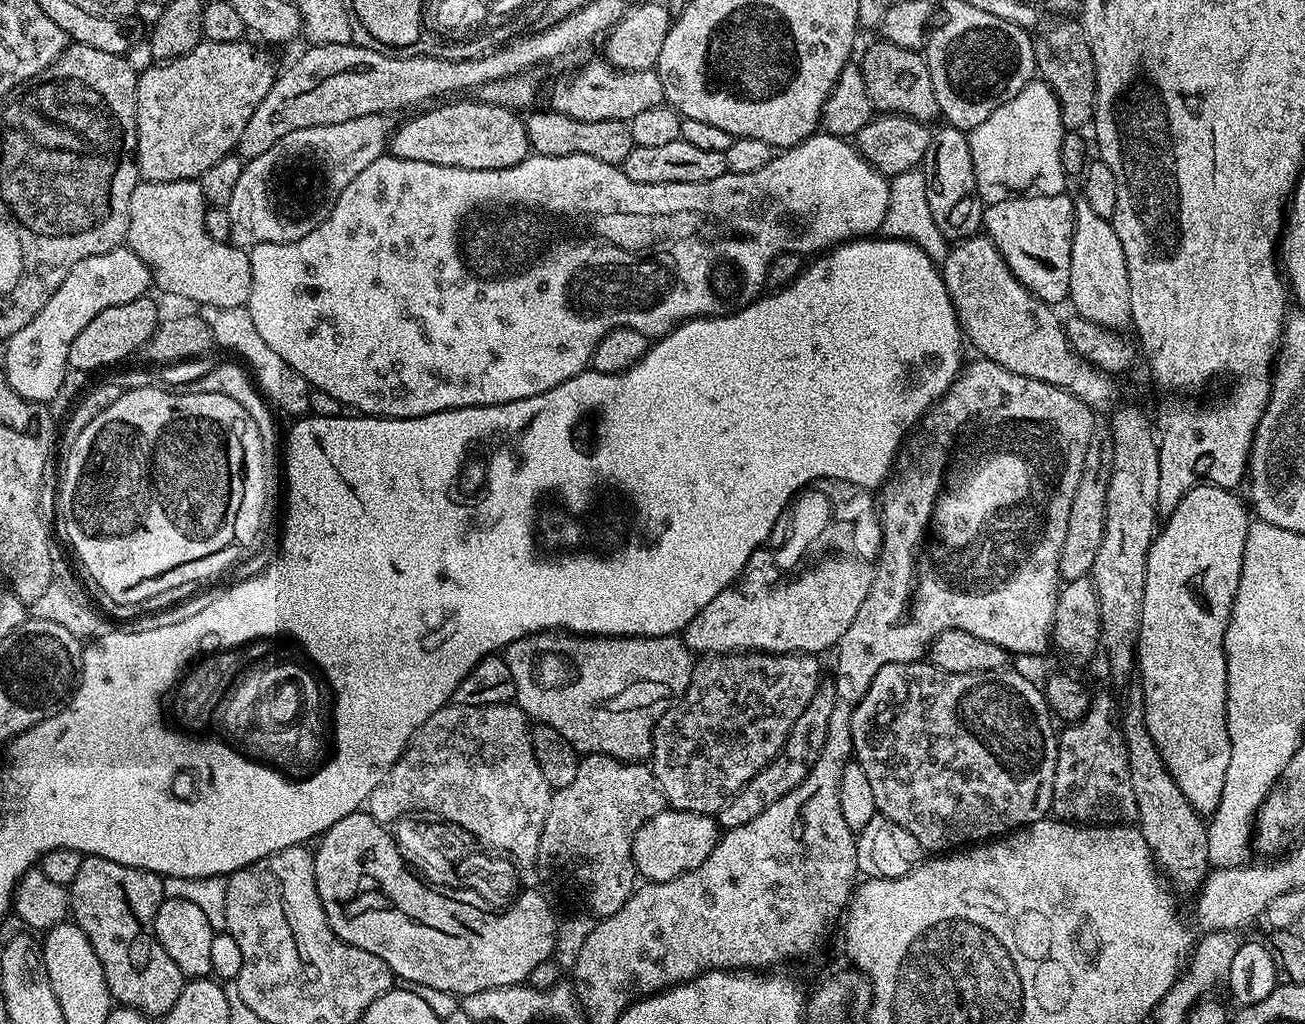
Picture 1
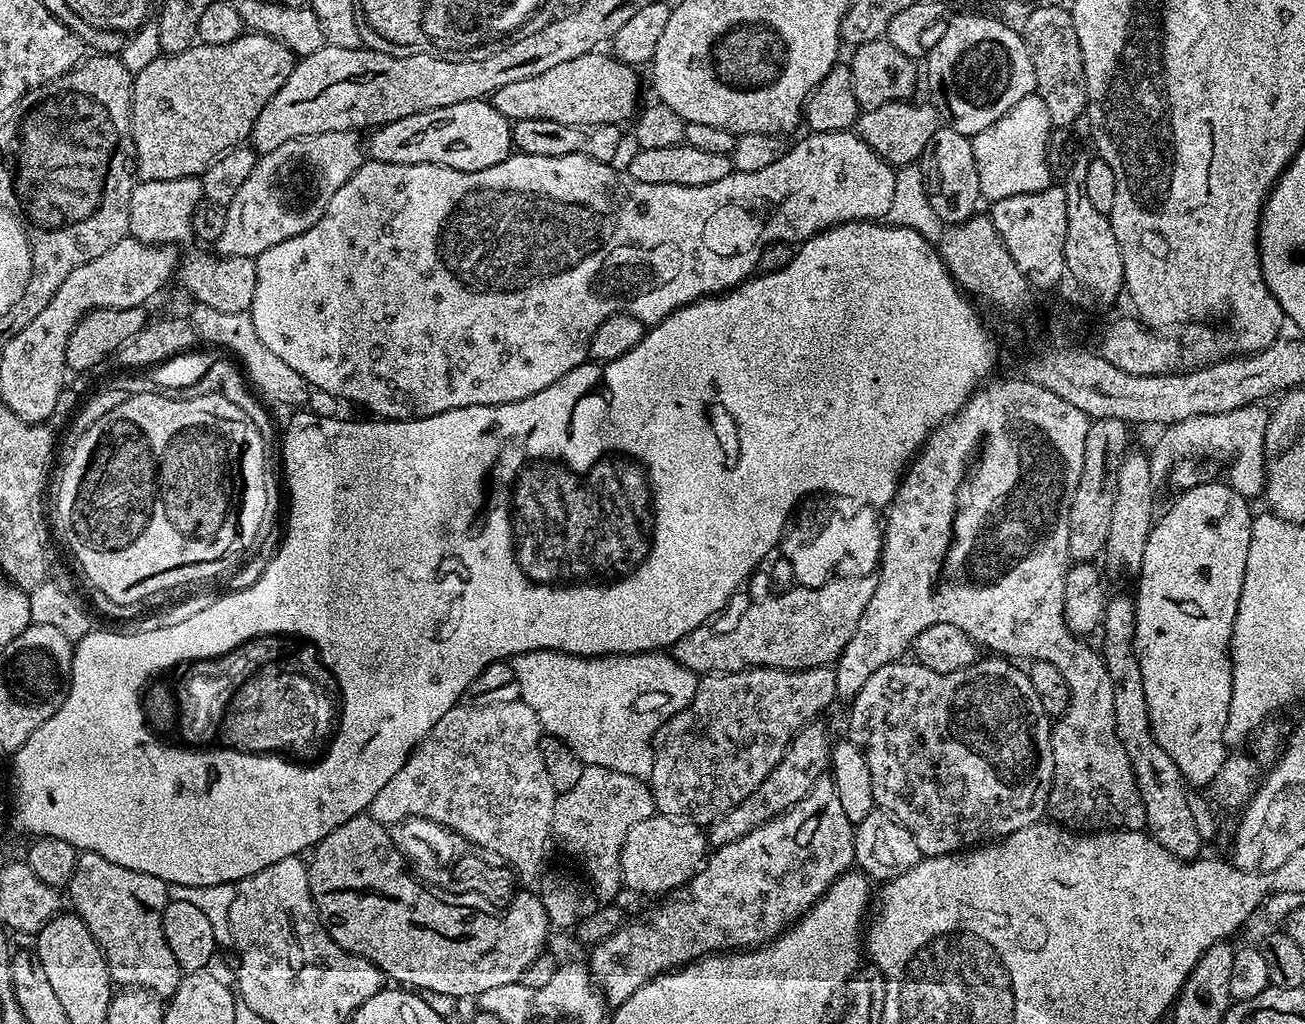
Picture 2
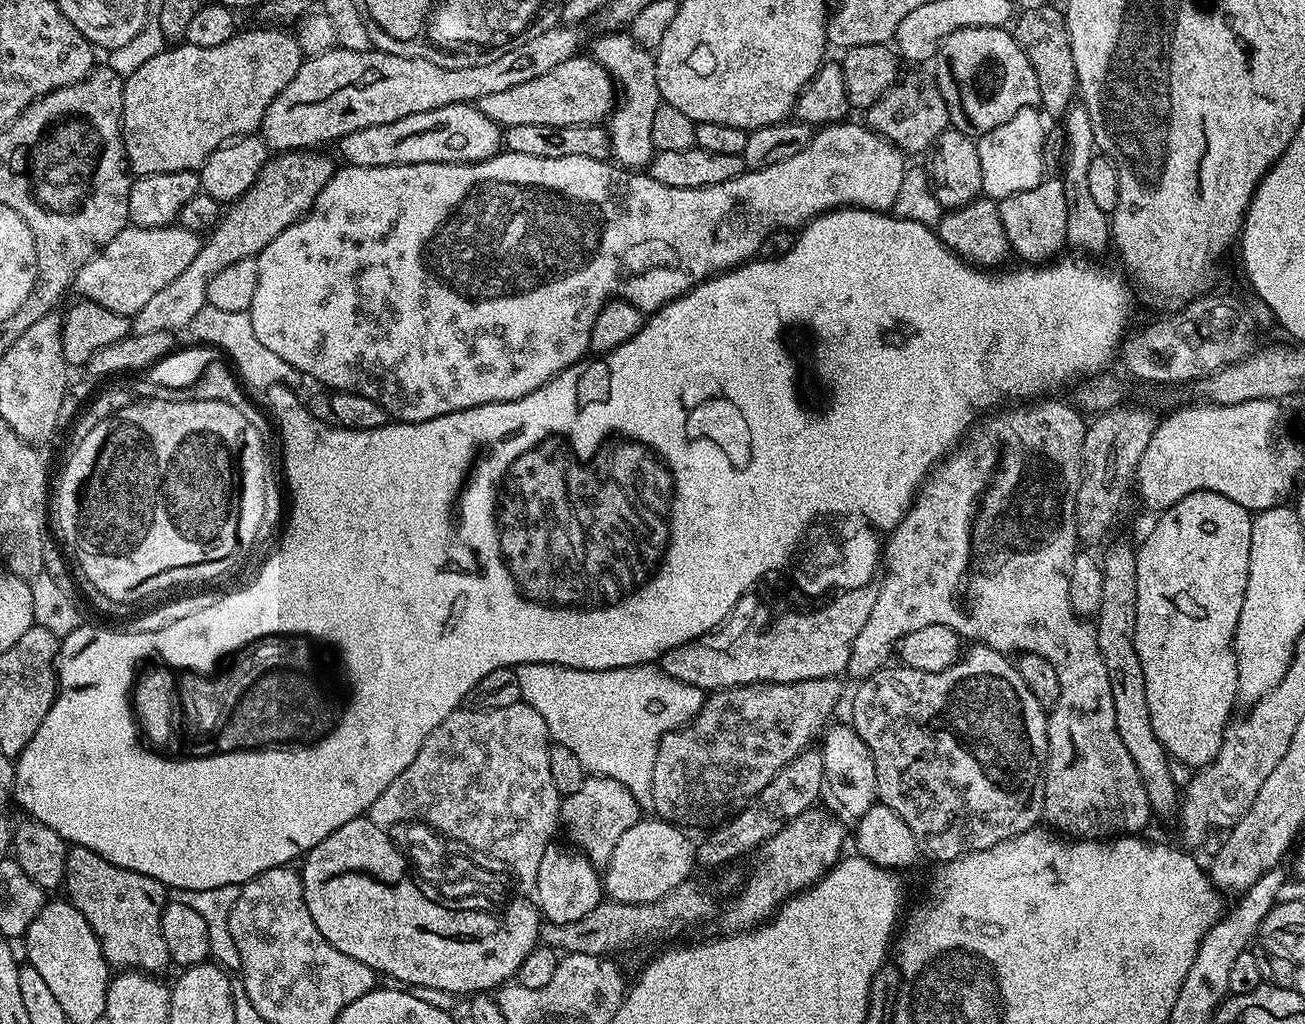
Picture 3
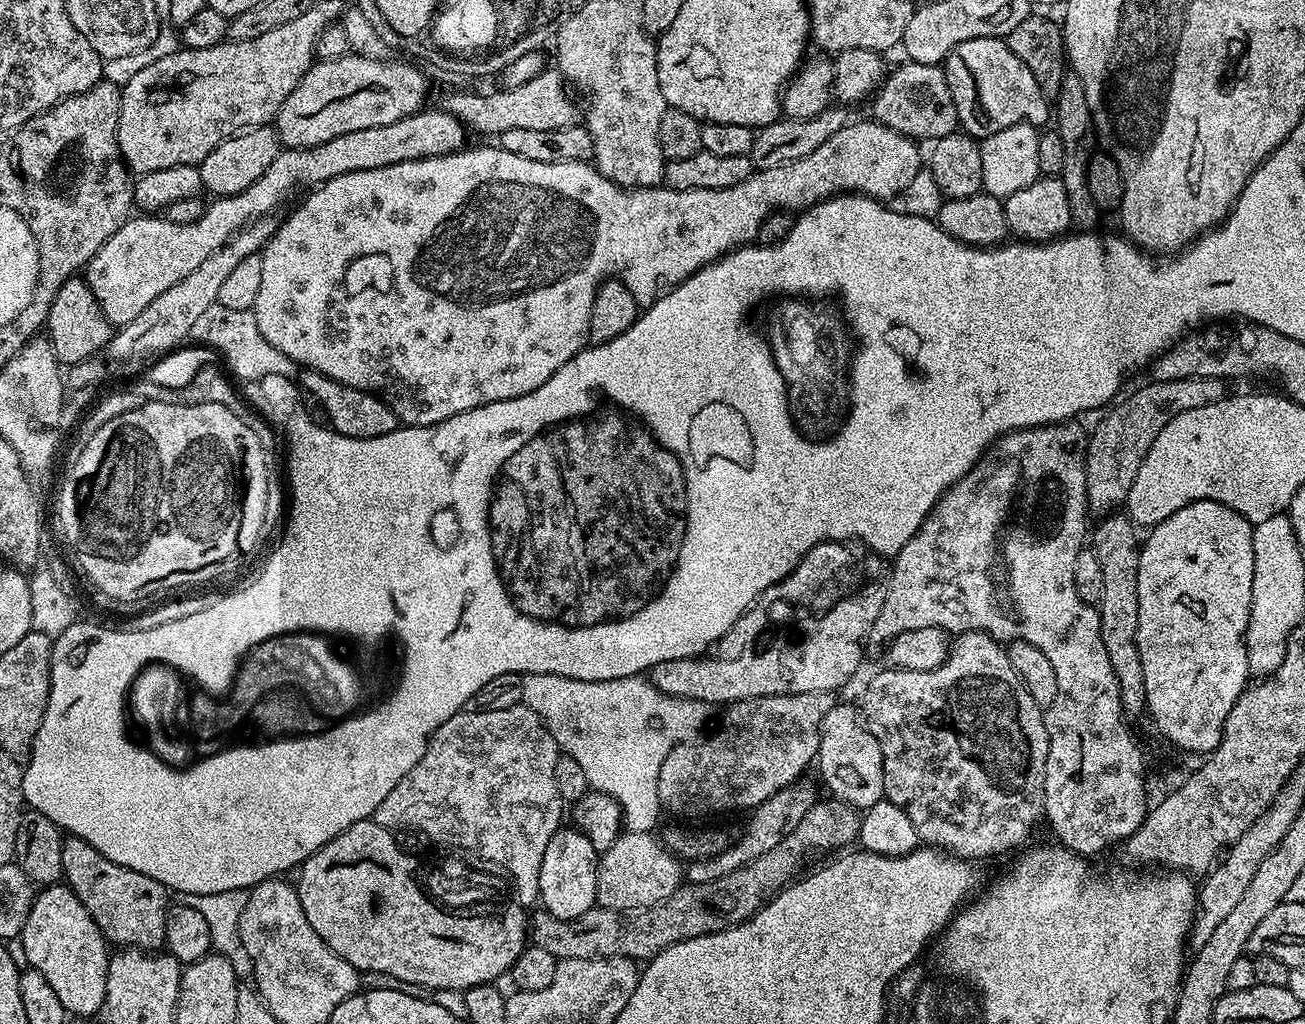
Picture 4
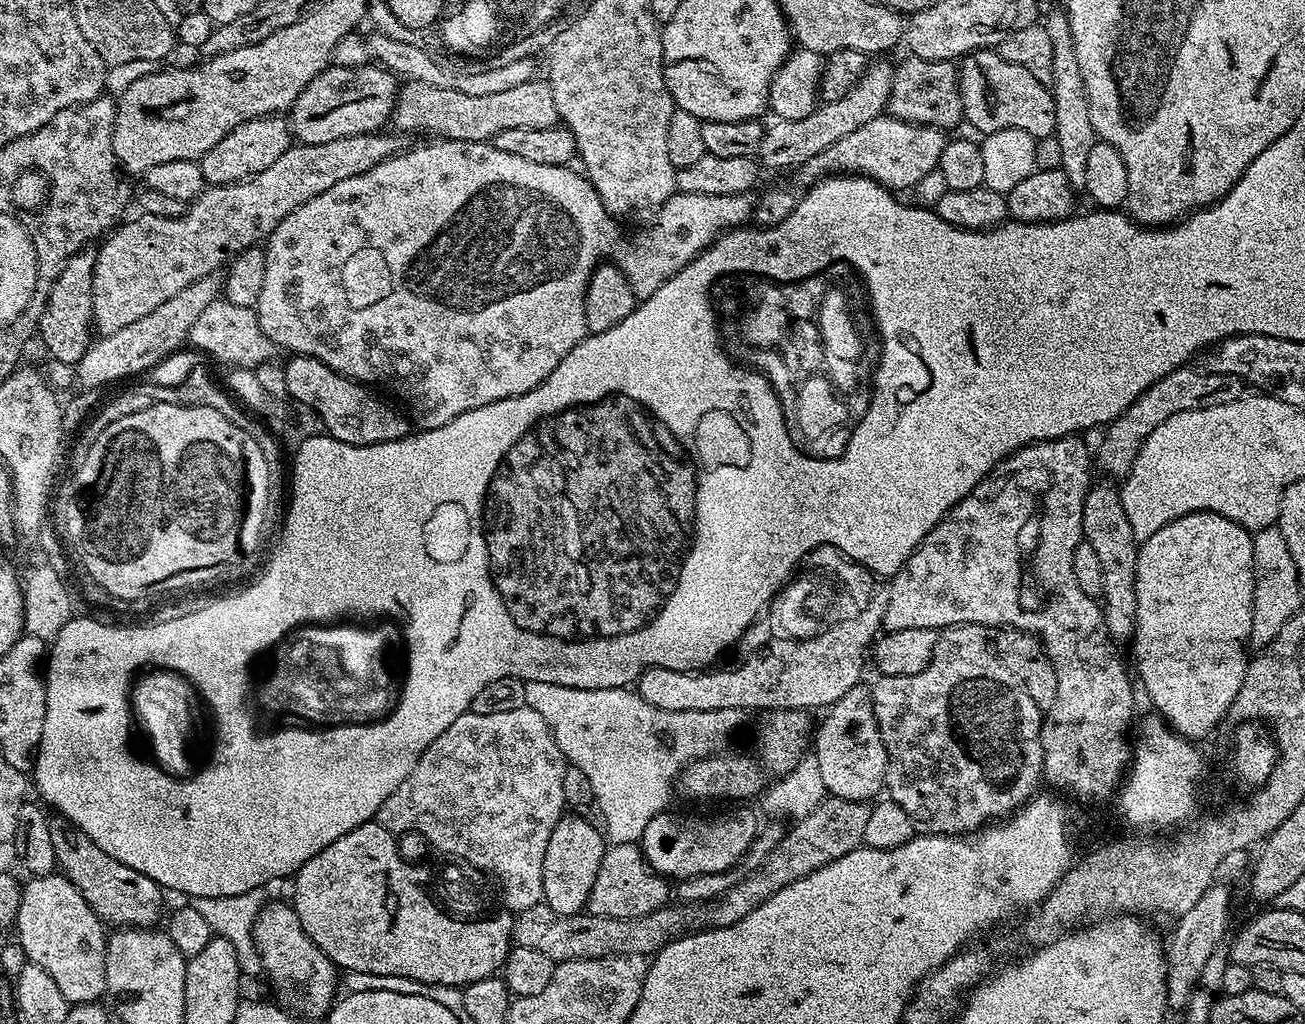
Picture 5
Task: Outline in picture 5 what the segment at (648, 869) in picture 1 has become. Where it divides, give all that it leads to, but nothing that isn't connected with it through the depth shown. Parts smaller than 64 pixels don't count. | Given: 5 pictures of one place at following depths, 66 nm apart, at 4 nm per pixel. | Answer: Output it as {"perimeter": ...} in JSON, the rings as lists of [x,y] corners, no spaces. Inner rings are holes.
{"perimeter":[[[612,844],[604,849],[586,912],[602,918],[642,918],[665,907],[669,903],[668,892],[670,896],[669,881],[648,864],[636,844]]]}

